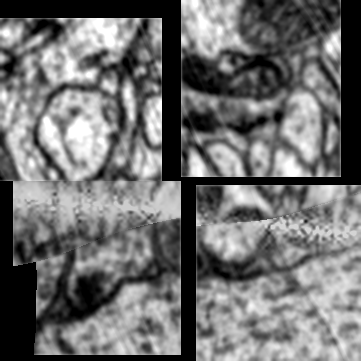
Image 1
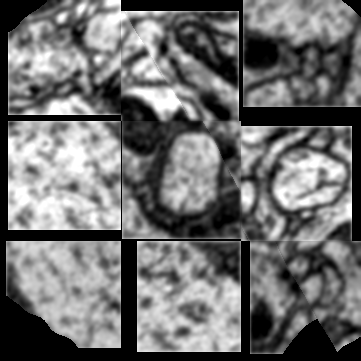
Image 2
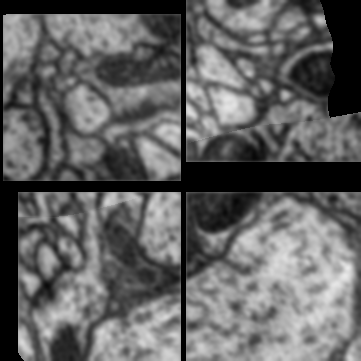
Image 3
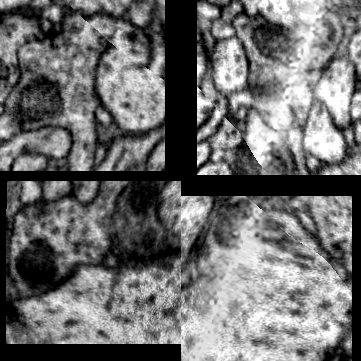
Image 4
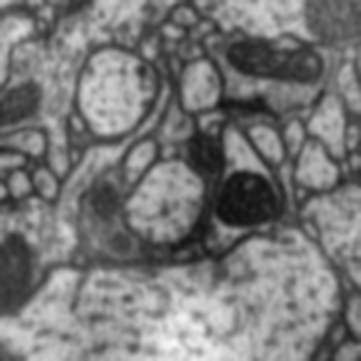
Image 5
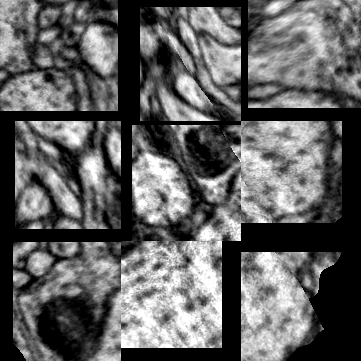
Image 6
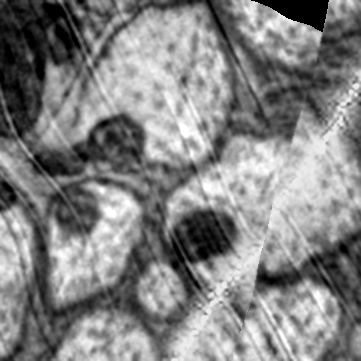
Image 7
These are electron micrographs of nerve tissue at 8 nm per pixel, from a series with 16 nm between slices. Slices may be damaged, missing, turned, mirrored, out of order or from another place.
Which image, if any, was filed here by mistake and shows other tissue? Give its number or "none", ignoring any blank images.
7

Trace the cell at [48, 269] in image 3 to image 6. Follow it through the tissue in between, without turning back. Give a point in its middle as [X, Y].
[40, 263]

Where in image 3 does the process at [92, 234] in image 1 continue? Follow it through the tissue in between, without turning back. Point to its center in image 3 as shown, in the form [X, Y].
[69, 250]

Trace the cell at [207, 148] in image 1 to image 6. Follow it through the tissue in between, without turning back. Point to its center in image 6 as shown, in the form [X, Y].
[190, 87]

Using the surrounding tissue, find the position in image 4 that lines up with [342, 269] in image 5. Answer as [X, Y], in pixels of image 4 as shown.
[340, 261]

